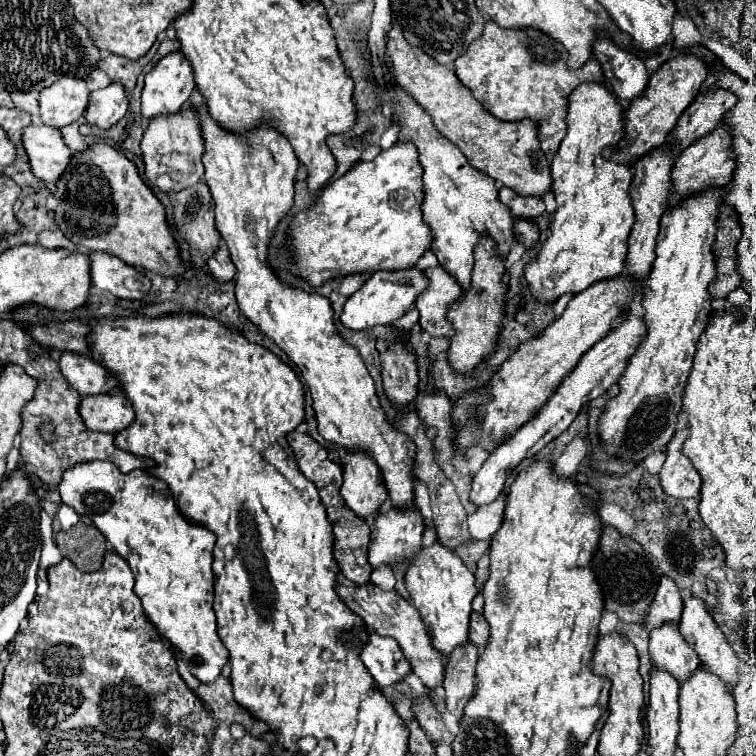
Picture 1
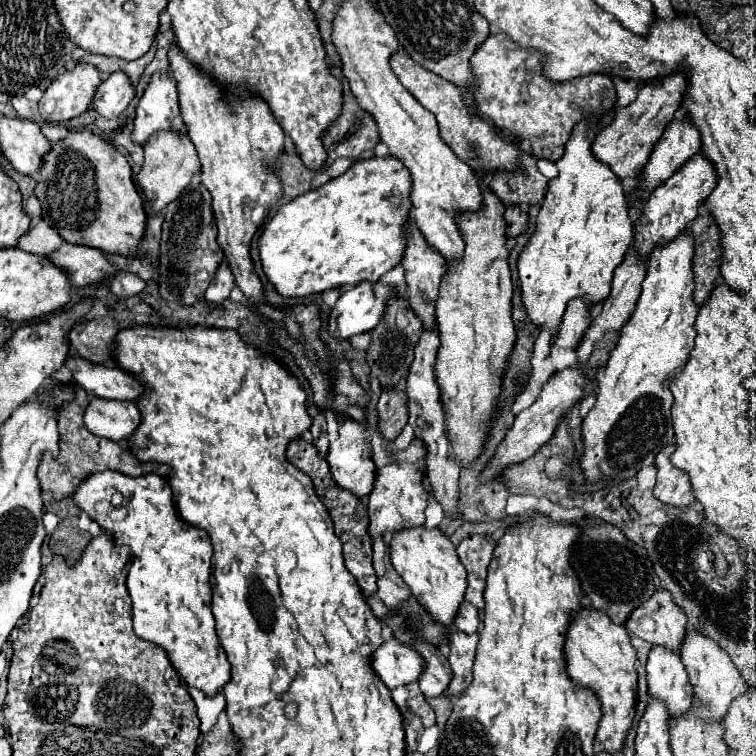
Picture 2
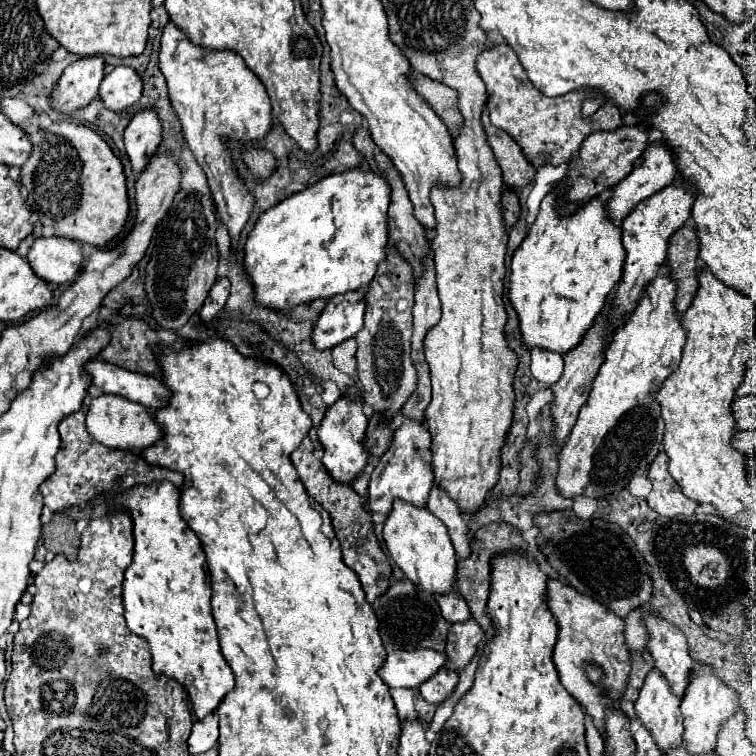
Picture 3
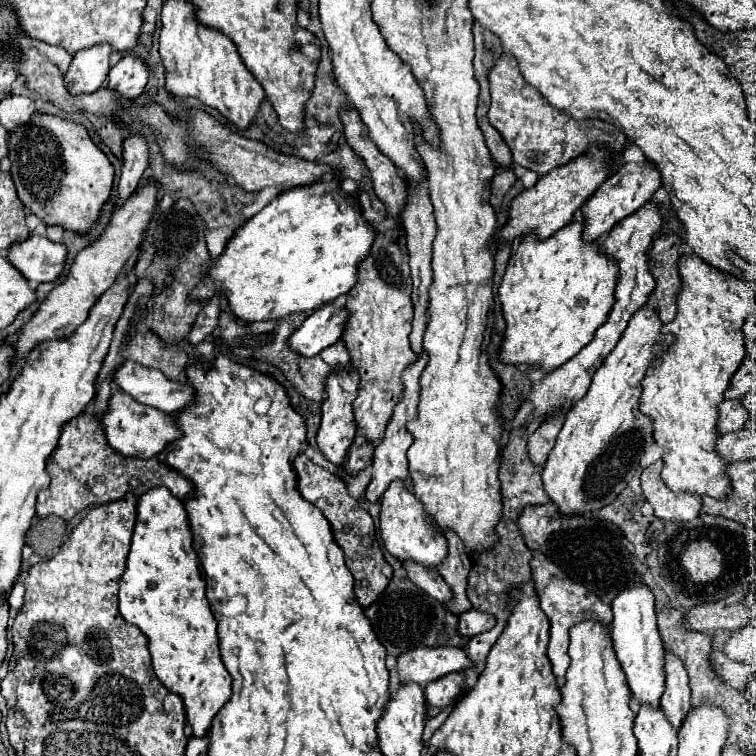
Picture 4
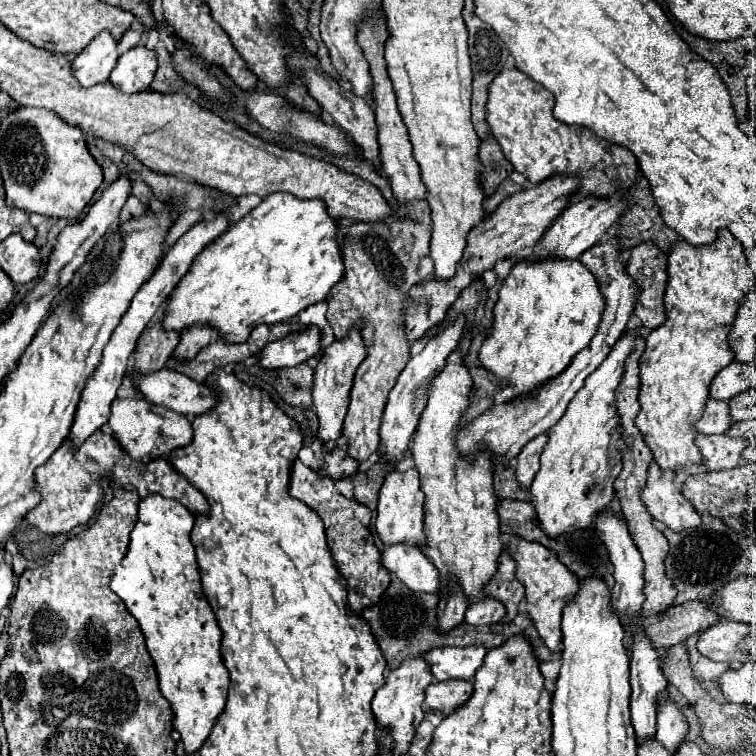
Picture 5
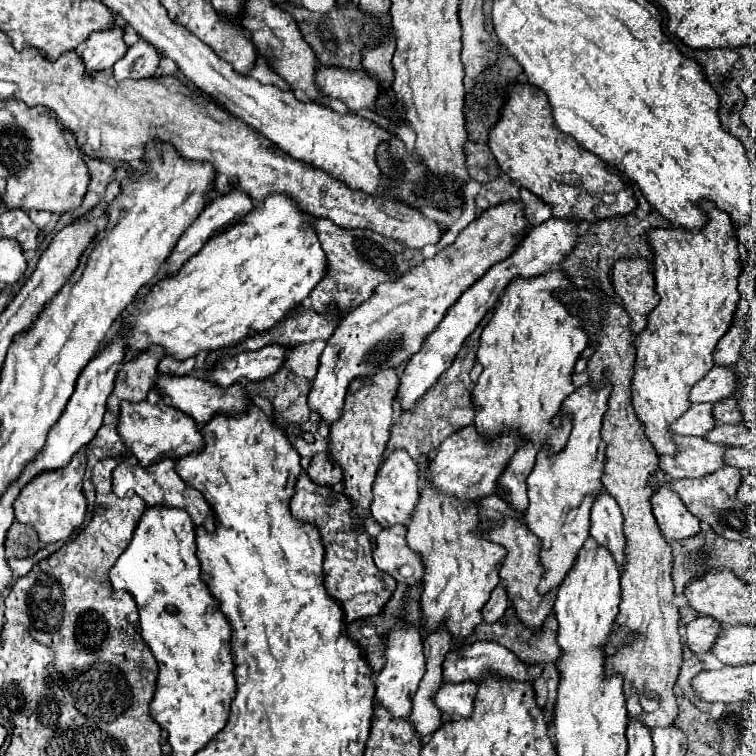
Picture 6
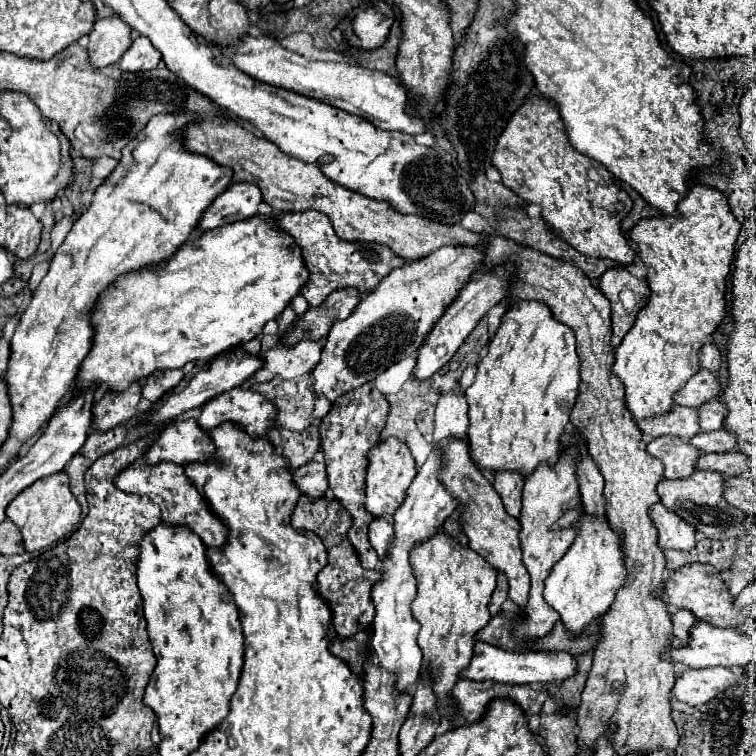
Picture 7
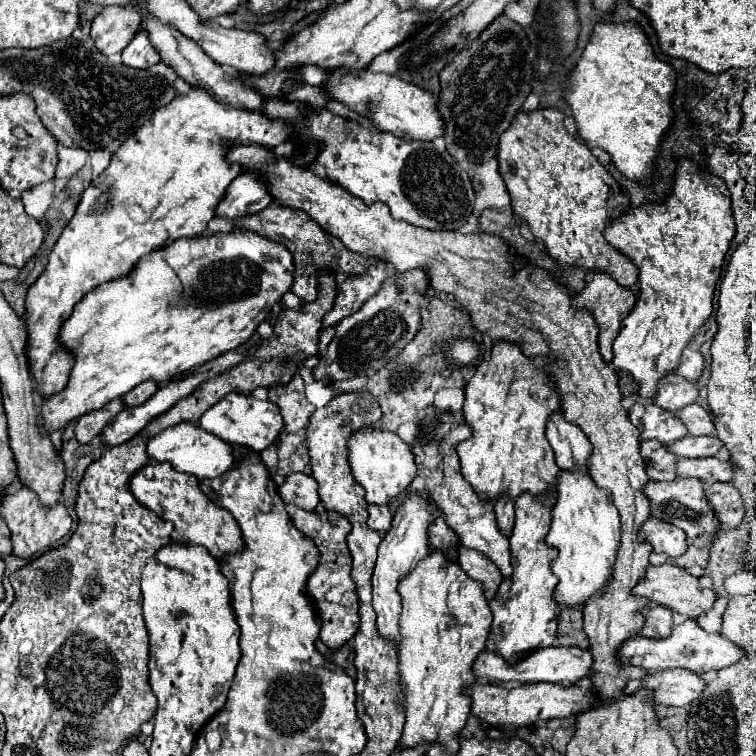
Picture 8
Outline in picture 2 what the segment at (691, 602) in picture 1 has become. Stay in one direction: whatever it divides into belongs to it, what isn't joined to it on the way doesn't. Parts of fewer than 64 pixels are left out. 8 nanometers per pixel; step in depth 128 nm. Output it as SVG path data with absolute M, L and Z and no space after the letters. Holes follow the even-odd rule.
M690 628L680 644L680 656L684 660L684 666L688 668L692 686L694 686L694 702L700 702L698 716L704 718L724 718L732 700L740 696L746 690L746 684L740 676L740 670L734 666L732 658L720 644L712 638L708 638L704 632Z

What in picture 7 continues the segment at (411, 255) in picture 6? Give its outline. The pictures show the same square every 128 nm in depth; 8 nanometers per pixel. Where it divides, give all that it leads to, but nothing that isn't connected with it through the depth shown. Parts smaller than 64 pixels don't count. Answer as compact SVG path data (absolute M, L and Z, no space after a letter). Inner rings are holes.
M316 210L284 214L282 218L278 218L278 224L290 236L294 236L294 240L300 248L304 248L304 260L306 260L308 270L312 272L312 276L310 276L308 284L302 288L302 296L308 300L310 306L320 306L328 294L332 294L334 290L346 288L346 286L358 288L360 294L370 292L394 268L406 264L404 258L396 256L384 244L358 242L358 240L354 240L354 242L340 240L336 236L328 216L322 214L322 212L316 212Z

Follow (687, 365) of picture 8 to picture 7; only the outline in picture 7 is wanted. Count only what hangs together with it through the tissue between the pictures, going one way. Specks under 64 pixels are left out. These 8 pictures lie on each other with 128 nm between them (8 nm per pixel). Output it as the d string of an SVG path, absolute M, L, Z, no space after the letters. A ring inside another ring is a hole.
M714 342L706 344L706 346L700 350L700 364L702 364L702 368L706 368L706 370L718 372L720 366L722 366L722 360L724 360L724 356L722 356L720 348L718 348Z

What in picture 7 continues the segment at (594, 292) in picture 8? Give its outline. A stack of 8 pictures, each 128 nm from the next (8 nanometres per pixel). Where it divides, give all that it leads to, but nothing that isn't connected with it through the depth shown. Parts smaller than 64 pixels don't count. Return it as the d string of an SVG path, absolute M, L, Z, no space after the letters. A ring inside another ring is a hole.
M614 266L602 274L600 290L612 304L612 346L618 346L636 322L636 314L650 298L648 282L646 278L632 276L624 266Z

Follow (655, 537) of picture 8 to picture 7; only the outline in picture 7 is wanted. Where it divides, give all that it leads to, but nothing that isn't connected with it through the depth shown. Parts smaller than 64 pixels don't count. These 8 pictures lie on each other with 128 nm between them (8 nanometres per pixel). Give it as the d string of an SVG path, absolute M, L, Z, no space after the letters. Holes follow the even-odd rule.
M656 502L650 508L650 516L658 530L660 546L674 550L688 550L696 544L696 528L684 522L676 512L668 510L662 502Z

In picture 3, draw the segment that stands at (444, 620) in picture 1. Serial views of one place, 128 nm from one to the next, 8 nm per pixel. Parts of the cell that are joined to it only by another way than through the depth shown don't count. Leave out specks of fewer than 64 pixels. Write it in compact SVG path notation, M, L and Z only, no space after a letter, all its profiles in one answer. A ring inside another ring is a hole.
M396 500L394 512L384 524L384 540L394 564L406 574L420 592L432 596L450 594L456 584L456 552L444 524L426 508L416 508ZM452 592L452 596L444 596L444 600L438 600L438 604L440 604L442 616L452 624L466 622L472 618L468 604L464 602L464 598L458 592Z

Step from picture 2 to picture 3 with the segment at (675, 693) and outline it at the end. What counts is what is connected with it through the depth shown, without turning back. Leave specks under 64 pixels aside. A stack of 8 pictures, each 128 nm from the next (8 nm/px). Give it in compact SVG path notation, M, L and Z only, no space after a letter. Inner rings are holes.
M652 668L636 700L636 716L650 728L660 750L680 746L684 734L684 716L680 710L682 698L672 692L670 682L662 672Z

